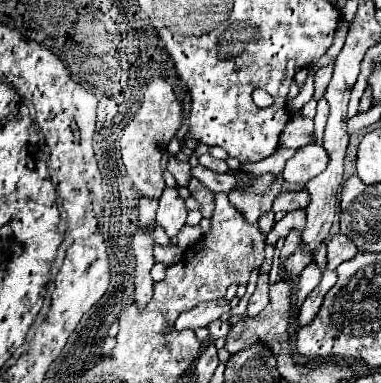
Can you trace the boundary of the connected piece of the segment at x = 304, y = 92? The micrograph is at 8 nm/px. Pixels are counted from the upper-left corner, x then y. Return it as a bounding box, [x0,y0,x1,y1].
[289,69,315,109]

